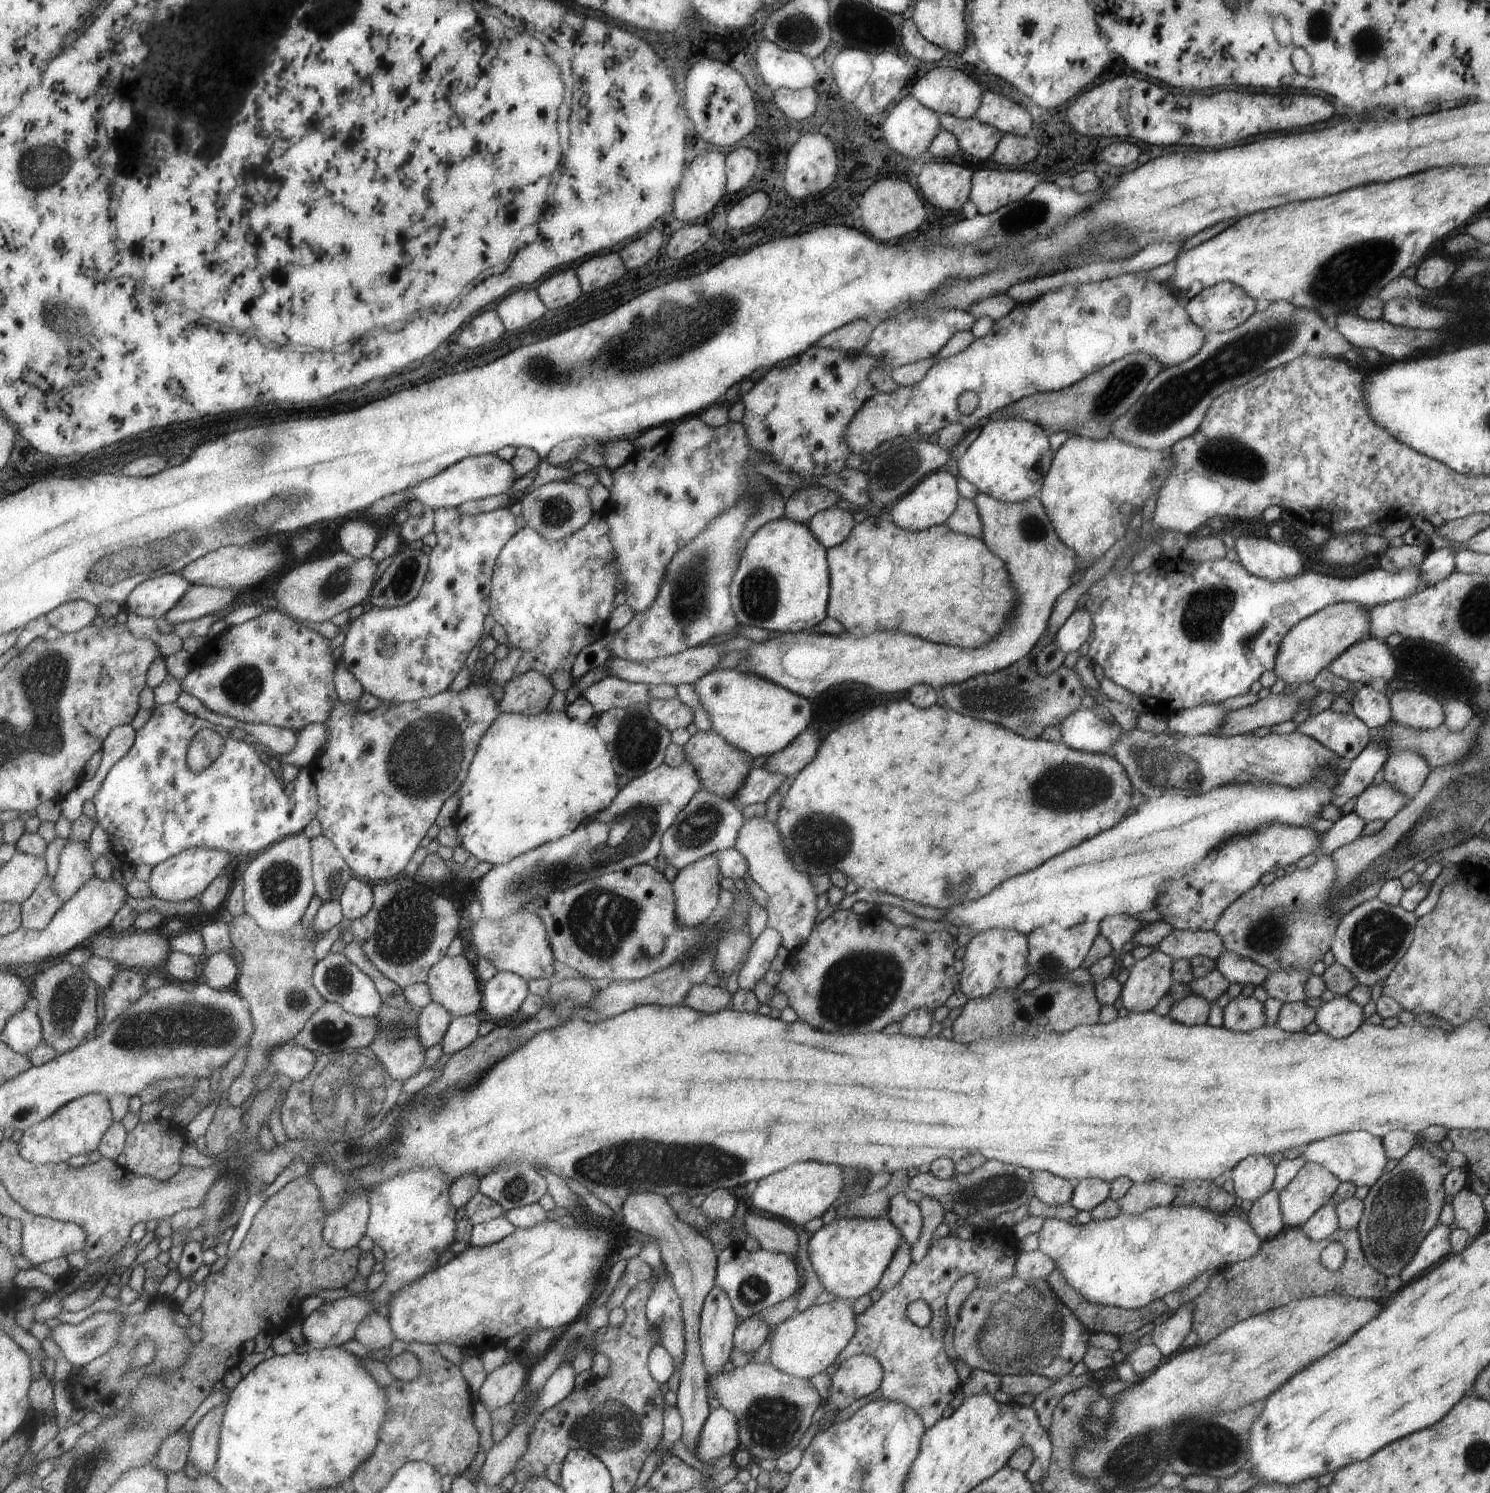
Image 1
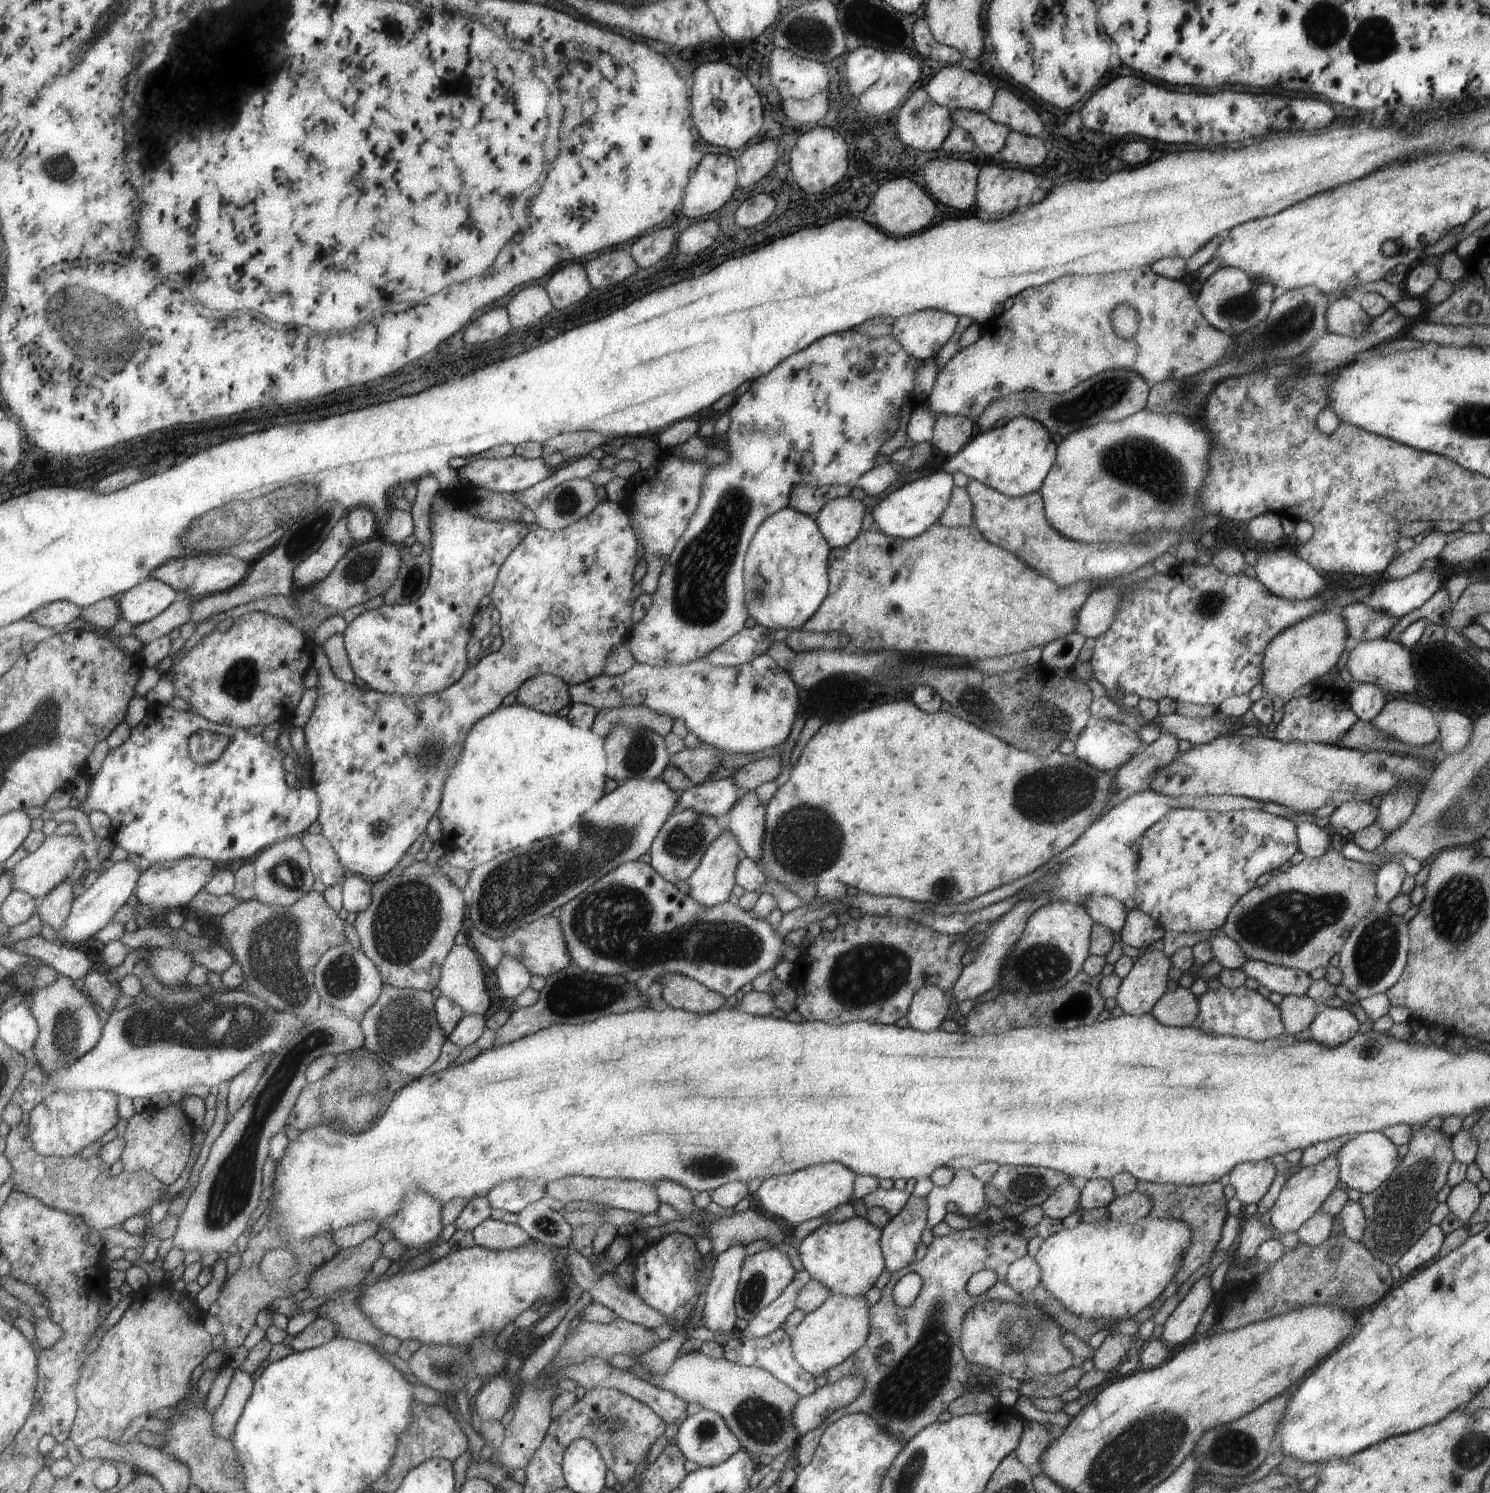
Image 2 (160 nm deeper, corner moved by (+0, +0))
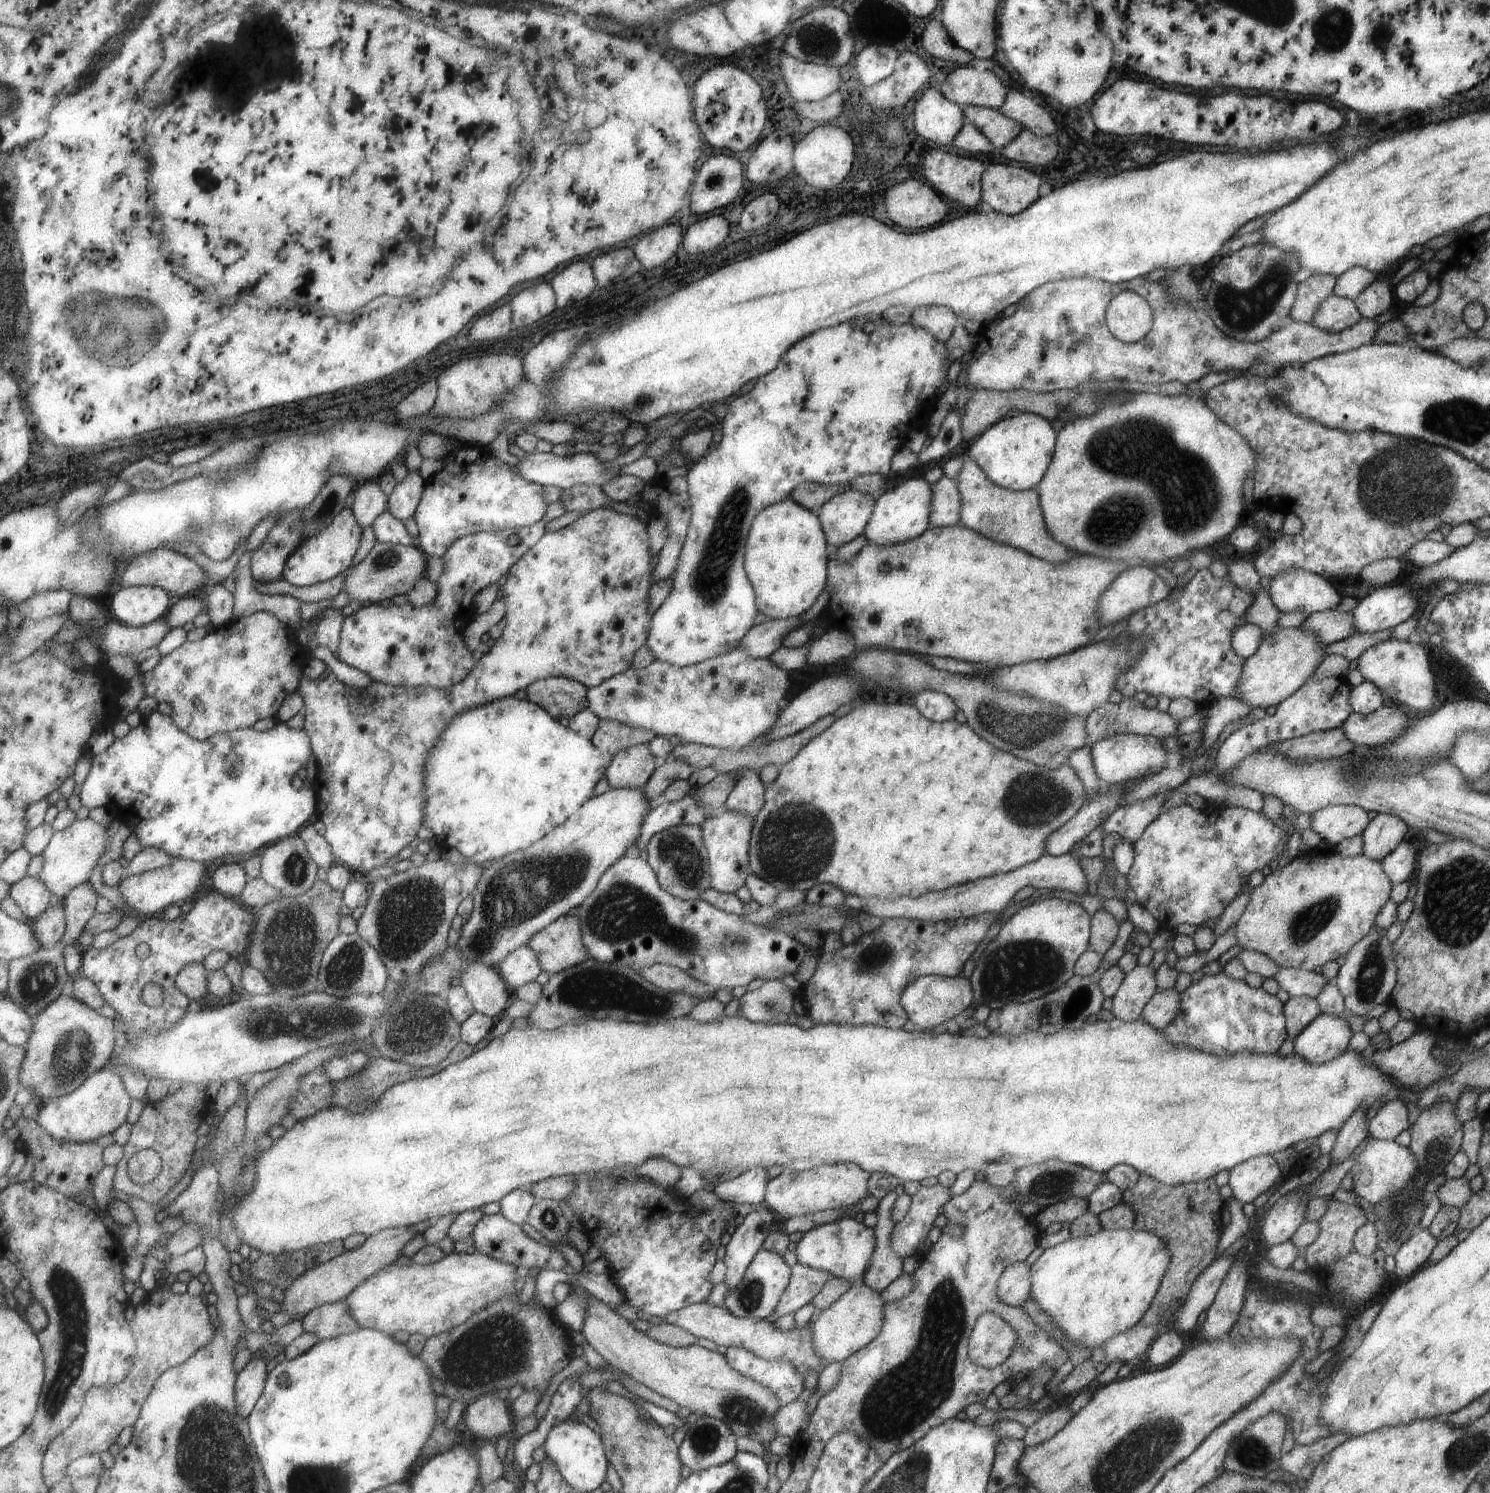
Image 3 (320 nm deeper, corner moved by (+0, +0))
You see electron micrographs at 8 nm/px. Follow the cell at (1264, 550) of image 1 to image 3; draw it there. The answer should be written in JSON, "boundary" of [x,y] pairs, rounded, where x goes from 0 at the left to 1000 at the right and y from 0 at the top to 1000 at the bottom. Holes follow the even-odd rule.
{"boundary":[[[864,381],[852,389],[852,403],[860,411],[877,410],[879,412],[895,409],[900,399],[889,387],[874,381]]]}

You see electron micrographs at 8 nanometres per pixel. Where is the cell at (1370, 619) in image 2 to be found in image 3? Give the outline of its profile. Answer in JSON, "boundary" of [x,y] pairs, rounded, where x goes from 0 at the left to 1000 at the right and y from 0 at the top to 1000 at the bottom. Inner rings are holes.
{"boundary":[[[888,409],[879,411],[870,420],[883,425],[883,427],[891,433],[909,423],[908,421],[908,410],[898,410],[895,409]]]}

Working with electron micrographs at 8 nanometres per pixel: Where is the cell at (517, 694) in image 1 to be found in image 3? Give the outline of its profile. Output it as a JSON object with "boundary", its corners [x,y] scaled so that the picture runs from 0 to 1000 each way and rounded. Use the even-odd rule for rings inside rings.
{"boundary":[[[369,453],[358,456],[353,459],[352,463],[354,470],[364,473],[364,476],[366,476],[367,478],[370,479],[372,482],[377,481],[377,480],[381,482],[394,473],[393,469],[394,461],[386,455],[379,453]]]}

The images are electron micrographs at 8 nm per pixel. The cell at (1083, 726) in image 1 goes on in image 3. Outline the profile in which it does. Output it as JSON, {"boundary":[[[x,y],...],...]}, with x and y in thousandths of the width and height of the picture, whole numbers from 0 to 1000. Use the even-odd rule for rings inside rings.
{"boundary":[[[747,492],[739,494],[738,497],[731,498],[732,510],[737,522],[743,525],[754,525],[758,522],[762,523],[769,519],[779,517],[782,514],[782,502],[779,495],[774,493],[762,492]]]}

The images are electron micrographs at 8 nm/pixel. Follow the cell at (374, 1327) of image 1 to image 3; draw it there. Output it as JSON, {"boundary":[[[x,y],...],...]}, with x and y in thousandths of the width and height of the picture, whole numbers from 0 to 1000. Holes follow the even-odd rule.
{"boundary":[[[228,871],[211,876],[203,883],[204,891],[214,894],[214,896],[221,897],[240,892],[242,887],[234,877],[233,871]]]}

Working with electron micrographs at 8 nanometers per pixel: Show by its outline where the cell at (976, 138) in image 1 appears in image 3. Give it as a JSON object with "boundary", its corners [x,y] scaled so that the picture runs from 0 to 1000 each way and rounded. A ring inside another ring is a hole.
{"boundary":[[[647,70],[646,74],[647,82],[654,84],[667,99],[672,100],[687,86],[683,82],[671,76],[670,73]]]}

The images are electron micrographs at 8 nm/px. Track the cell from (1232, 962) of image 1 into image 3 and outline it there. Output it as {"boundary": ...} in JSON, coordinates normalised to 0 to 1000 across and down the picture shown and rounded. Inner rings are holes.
{"boundary":[[[859,648],[853,654],[858,662],[864,664],[865,668],[876,667],[883,669],[888,660],[893,659],[887,652],[867,648]]]}

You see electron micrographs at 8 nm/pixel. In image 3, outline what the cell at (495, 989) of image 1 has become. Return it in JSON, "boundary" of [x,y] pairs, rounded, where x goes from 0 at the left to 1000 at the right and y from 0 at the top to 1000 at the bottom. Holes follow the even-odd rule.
{"boundary":[[[352,633],[338,642],[333,650],[337,653],[338,658],[340,658],[342,664],[344,664],[348,660],[359,657],[360,652],[364,650],[359,639]]]}

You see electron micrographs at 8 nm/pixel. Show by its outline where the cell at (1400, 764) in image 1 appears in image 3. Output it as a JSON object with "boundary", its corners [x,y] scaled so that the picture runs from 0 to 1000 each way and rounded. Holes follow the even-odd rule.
{"boundary":[[[924,545],[913,559],[915,563],[913,571],[926,577],[947,559],[947,556],[940,548]]]}

